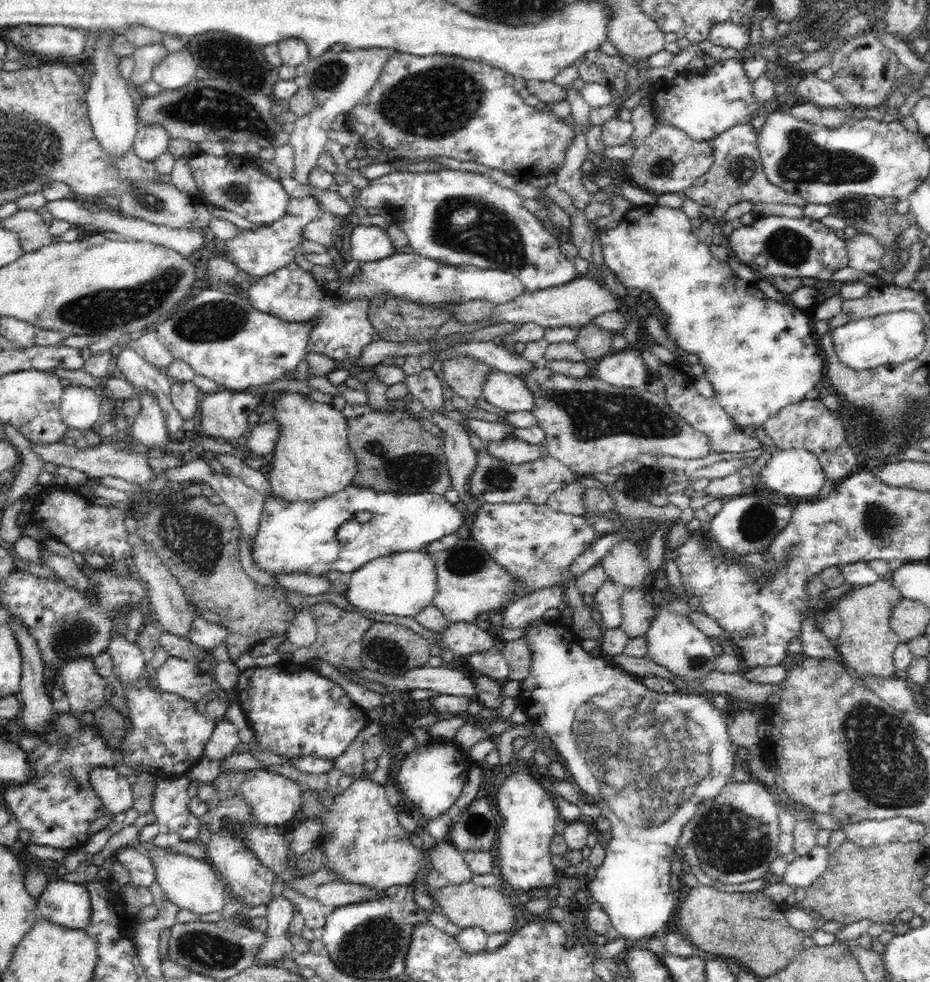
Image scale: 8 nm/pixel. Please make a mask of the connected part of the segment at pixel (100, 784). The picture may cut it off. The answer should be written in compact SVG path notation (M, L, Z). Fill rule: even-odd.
M92 768L88 781L112 814L120 815L132 808L133 785L114 768Z

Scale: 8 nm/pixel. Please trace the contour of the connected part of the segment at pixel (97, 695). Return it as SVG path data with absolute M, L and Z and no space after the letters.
M92 658L70 660L70 665L61 667L60 678L53 681L62 686L66 694L64 701L74 715L88 710L95 713L98 707L110 703L112 696L112 681L96 674Z

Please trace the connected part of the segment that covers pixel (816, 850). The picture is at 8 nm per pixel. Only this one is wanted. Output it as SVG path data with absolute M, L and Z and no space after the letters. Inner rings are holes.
M814 845L812 850L797 856L788 863L781 882L788 884L792 889L801 887L808 889L810 884L816 882L826 872L829 862L828 849L824 846Z

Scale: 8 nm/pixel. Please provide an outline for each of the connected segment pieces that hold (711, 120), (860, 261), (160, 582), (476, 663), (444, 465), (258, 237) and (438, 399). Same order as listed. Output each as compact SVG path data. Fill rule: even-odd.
M741 58L722 60L706 74L694 74L692 80L679 74L672 79L658 79L652 87L652 103L656 123L666 123L686 132L697 141L708 141L713 136L746 122L750 114L761 108L754 95L754 85L748 79Z
M857 232L845 243L850 268L857 272L875 272L879 268L884 248L876 238Z
M131 537L130 546L132 548L132 559L134 566L132 569L140 575L140 579L144 579L144 583L148 585L148 598L150 598L150 606L154 608L154 614L159 622L158 627L164 632L172 633L174 636L188 639L190 638L190 630L192 630L192 620L196 614L186 600L184 591L181 590L175 576L169 572L151 548L144 546L144 541L140 541L138 537Z
M498 647L484 652L474 652L474 654L466 656L464 662L472 671L480 672L503 683L510 676L510 667Z
M367 411L359 418L350 418L347 422L347 440L357 459L355 486L400 494L427 492L443 495L452 489L445 440L424 430L424 426L412 419L408 412Z
M314 197L292 198L288 202L286 214L282 219L269 225L261 225L256 230L241 229L240 234L232 240L223 242L226 249L226 257L229 258L239 270L244 270L251 275L252 280L268 276L276 272L276 269L283 267L290 261L294 261L299 252L305 254L301 242L303 228L310 226L310 222L318 219L324 211L322 204Z
M427 368L413 375L406 375L403 383L408 393L418 399L429 412L444 415L444 408L448 409L450 406L443 398L442 381L440 373Z

